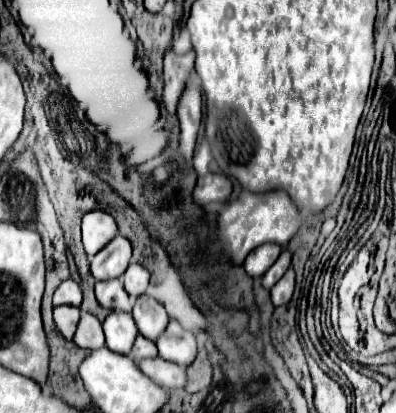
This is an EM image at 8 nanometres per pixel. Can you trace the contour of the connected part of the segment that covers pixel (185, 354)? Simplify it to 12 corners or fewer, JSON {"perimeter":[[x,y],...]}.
{"perimeter":[[179,322],[155,340],[161,358],[189,366],[197,356],[195,336]]}

